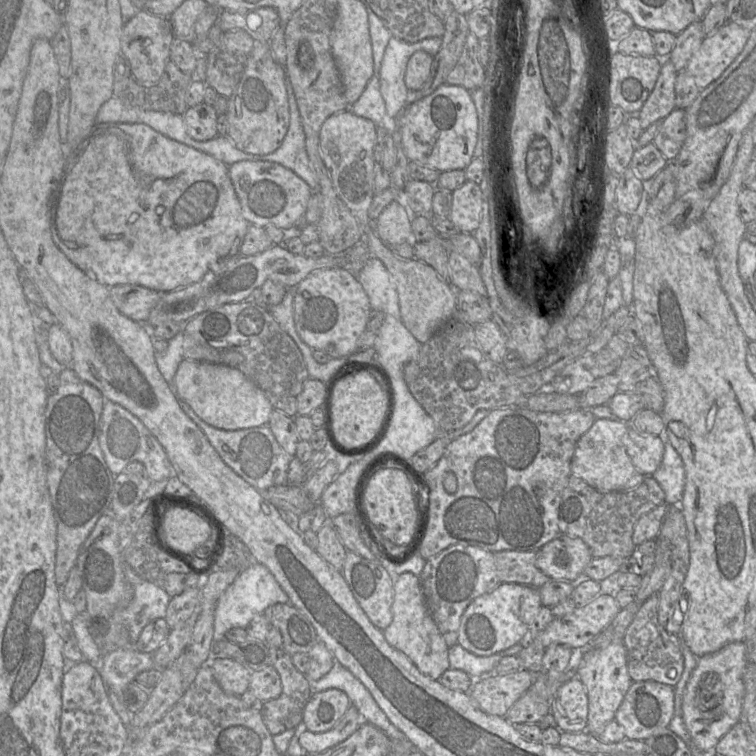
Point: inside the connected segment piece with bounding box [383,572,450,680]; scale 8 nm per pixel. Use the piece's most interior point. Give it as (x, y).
(413, 631)

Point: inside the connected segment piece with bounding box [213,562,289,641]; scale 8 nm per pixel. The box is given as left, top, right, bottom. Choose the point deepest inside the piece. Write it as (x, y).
(255, 589)

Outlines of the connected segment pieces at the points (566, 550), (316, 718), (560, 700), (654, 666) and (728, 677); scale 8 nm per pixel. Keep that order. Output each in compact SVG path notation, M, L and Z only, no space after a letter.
M561 534L537 551L536 566L551 579L574 581L592 559L581 538Z
M339 689L312 694L304 708L302 727L314 733L332 729L350 707L348 696Z
M578 677L562 684L550 702L550 712L561 732L583 732L587 726L588 711L586 688Z
M659 594L648 598L626 629L623 644L626 649L628 674L633 682L656 681L671 687L678 684L683 674L683 655L680 638L668 633L658 620Z
M743 641L731 642L720 650L698 658L685 688L682 700L683 721L692 745L704 753L712 753L719 740L740 720L745 695L743 682L746 665L746 646Z

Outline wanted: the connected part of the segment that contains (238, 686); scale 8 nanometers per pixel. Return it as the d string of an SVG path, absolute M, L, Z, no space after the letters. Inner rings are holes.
M211 658L208 663L221 689L229 695L240 697L249 689L251 672L229 658Z

